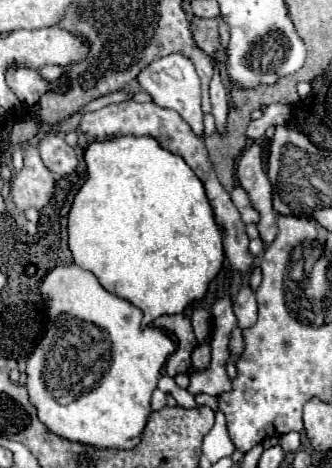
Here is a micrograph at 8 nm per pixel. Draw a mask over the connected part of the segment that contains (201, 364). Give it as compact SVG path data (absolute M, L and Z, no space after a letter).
M198 345L194 351L192 351L192 365L198 369L198 371L204 371L208 365L210 365L210 345Z

